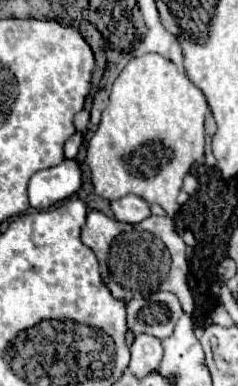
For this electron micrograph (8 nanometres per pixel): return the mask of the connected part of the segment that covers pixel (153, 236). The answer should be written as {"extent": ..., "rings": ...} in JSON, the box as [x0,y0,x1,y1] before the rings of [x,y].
{"extent":[82,211,194,315],"rings":[[[88,211],[86,225],[82,227],[82,243],[88,245],[98,263],[104,285],[110,293],[120,301],[130,301],[134,293],[140,293],[144,299],[156,291],[176,293],[184,311],[192,315],[194,301],[186,283],[188,261],[186,261],[186,245],[182,237],[174,231],[174,221],[170,217],[150,215],[142,223],[138,223],[138,231],[130,223],[120,223],[102,211]]]}

